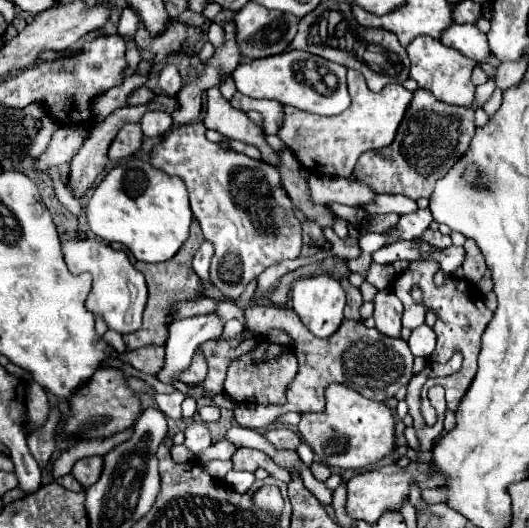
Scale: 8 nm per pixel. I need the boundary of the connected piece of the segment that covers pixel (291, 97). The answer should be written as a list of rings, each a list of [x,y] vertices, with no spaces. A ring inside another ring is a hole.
[[[284,51],[284,53],[272,55],[272,57],[240,63],[234,69],[232,79],[234,79],[236,89],[240,93],[244,93],[248,97],[254,97],[254,99],[276,99],[282,105],[292,105],[296,109],[302,109],[302,111],[308,111],[308,113],[318,113],[318,115],[338,115],[338,113],[342,113],[350,105],[350,97],[348,97],[348,91],[346,91],[346,67],[342,67],[338,63],[334,63],[334,65],[328,63],[328,71],[336,73],[336,77],[338,77],[338,87],[330,95],[322,95],[322,93],[314,91],[314,87],[310,87],[308,83],[296,81],[292,65],[298,59],[312,59],[314,61],[314,57],[306,51]]]

